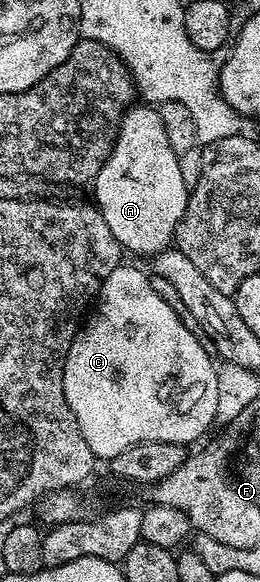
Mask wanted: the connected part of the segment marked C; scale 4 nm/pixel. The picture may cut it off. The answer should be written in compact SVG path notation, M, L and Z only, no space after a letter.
M111 267L107 271L106 278L102 282L102 288L97 294L96 303L92 308L93 312L94 317L90 321L87 319L79 327L74 340L70 343L70 349L64 354L62 361L62 381L64 382L64 394L66 395L68 406L72 410L72 414L76 418L76 422L80 426L80 430L84 434L84 438L94 452L95 457L102 458L103 456L103 458L109 458L115 456L124 450L128 450L128 446L142 444L145 440L159 440L160 442L168 442L169 444L190 446L193 440L200 439L209 430L210 423L214 424L216 420L217 378L219 369L216 365L214 366L215 361L211 356L204 354L204 349L200 347L200 342L196 342L196 338L192 338L192 334L188 334L188 330L184 330L184 326L180 322L176 310L172 310L172 306L168 306L168 302L164 302L164 298L160 298L160 294L156 294L156 290L152 290L150 276L147 273L142 273L138 268L113 269Z

